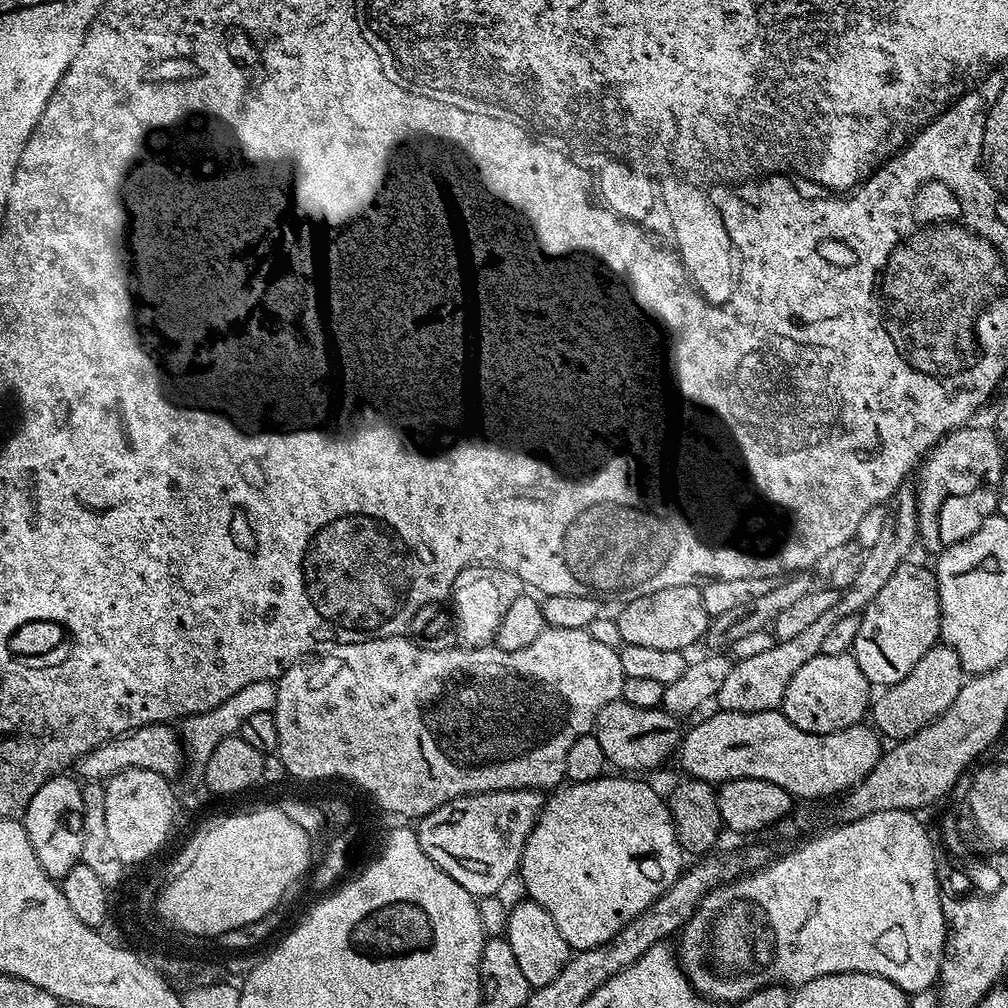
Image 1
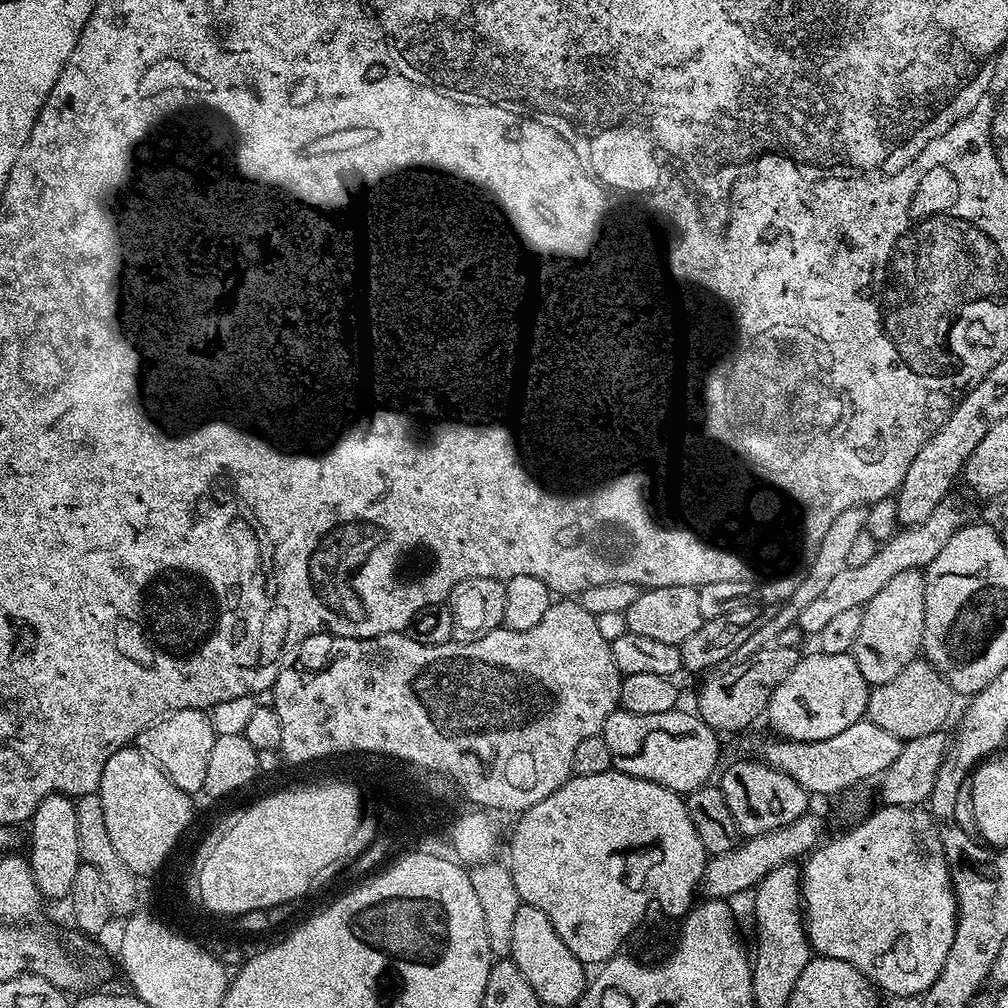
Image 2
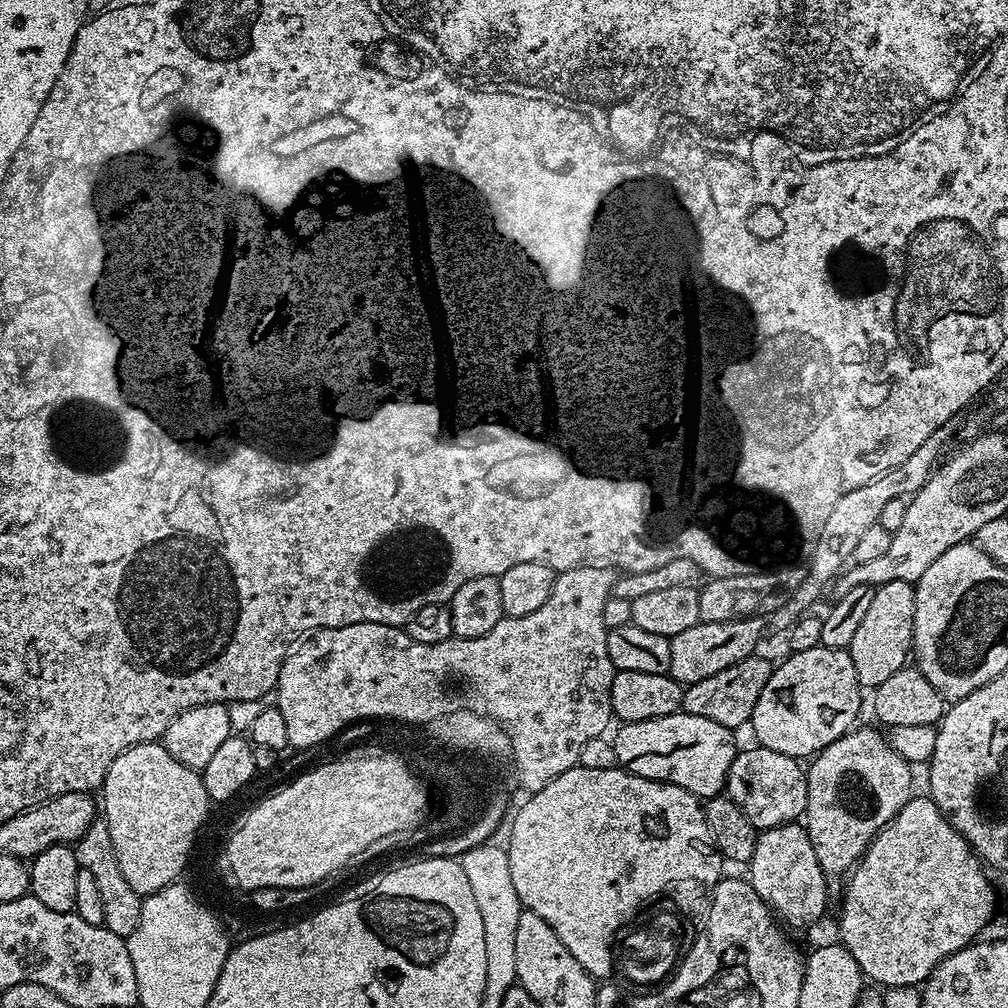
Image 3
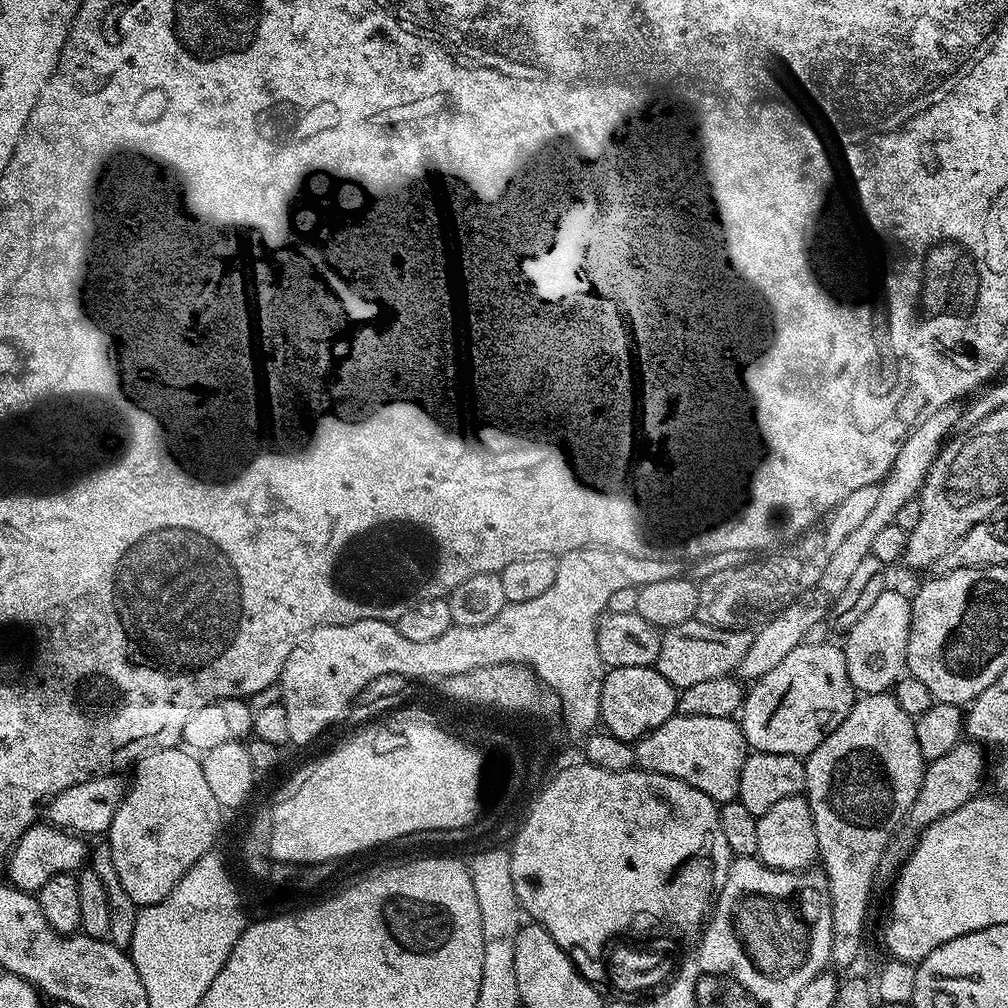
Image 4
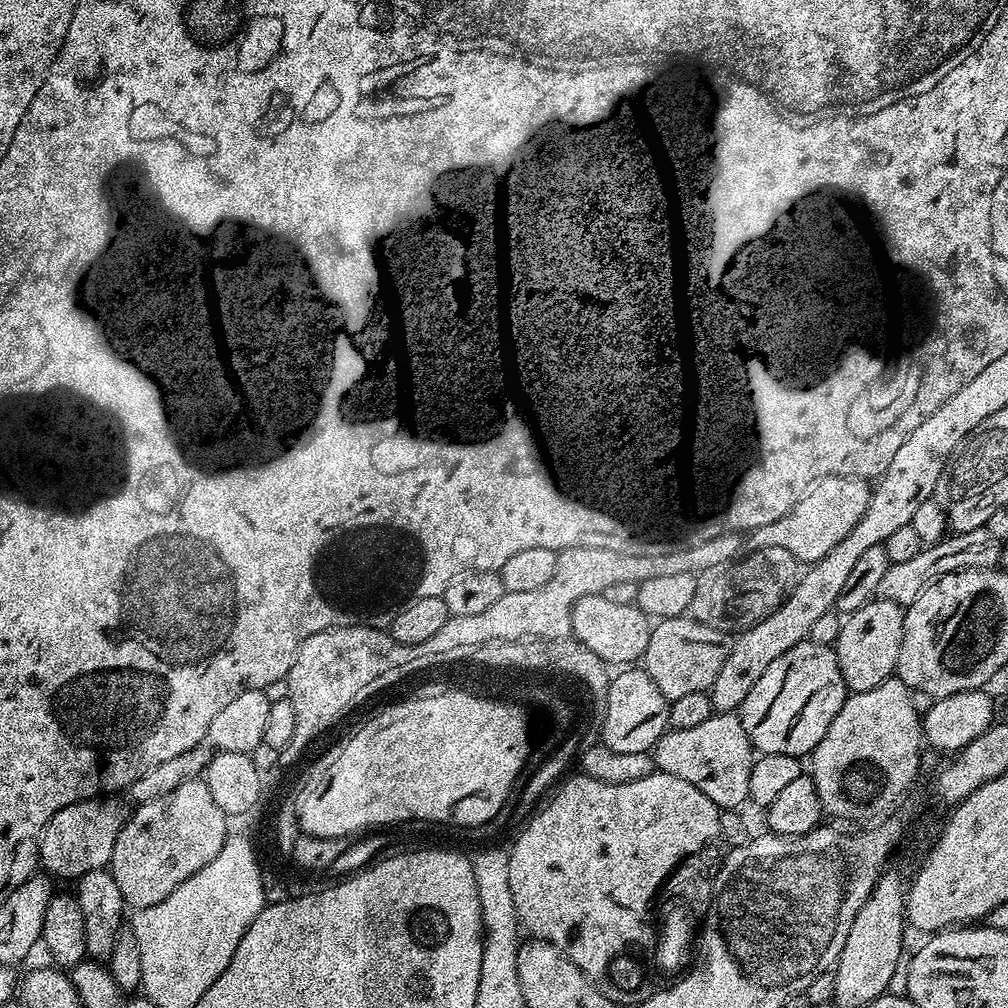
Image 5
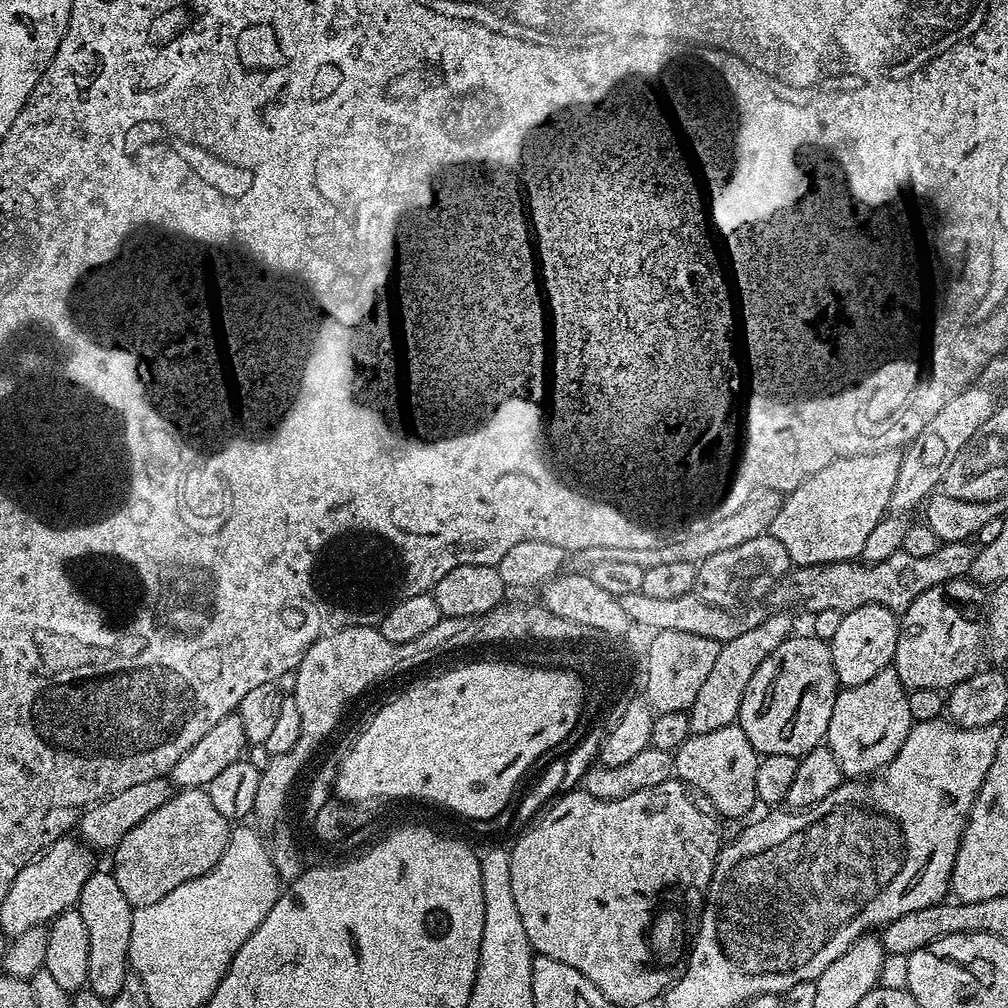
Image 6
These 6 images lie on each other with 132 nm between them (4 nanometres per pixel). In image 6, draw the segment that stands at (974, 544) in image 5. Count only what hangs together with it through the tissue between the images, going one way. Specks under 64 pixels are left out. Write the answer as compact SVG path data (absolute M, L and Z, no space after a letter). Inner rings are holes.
M967 540L950 541L941 543L940 548L927 558L914 558L914 554L906 554L901 550L890 554L890 558L882 558L882 562L873 564L843 560L833 564L796 566L772 589L770 600L784 610L808 607L812 608L813 613L838 610L843 614L858 610L858 606L877 604L900 614L910 606L910 602L914 602L914 598L918 598L918 594L926 594L926 590L945 584L948 580L965 577L977 554L977 549L971 546Z

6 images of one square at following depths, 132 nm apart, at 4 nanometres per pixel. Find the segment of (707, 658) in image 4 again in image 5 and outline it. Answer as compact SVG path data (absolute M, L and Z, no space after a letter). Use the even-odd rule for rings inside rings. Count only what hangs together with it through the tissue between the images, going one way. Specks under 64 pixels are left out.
M688 614L658 620L652 624L642 667L646 674L650 674L650 678L654 678L654 686L658 686L658 690L662 690L662 694L671 702L686 694L711 690L714 678L718 678L718 673L722 671L733 643L729 633L714 630L714 626L706 626Z

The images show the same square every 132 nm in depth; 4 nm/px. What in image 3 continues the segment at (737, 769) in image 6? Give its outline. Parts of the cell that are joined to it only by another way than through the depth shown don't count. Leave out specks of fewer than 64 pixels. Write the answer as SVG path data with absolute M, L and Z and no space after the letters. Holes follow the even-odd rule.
M683 710L662 718L621 723L619 727L611 742L617 765L625 772L682 786L682 790L698 798L719 796L725 791L730 766L738 751L737 733L733 729Z

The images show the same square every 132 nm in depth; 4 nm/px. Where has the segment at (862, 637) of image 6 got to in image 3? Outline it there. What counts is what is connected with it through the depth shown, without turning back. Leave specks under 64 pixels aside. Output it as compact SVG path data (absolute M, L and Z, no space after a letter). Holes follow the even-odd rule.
M891 580L879 585L873 591L870 598L870 607L867 608L862 622L858 625L858 630L854 630L854 638L850 638L850 646L847 648L847 652L854 662L854 674L858 674L858 682L865 689L876 688L882 682L886 682L886 678L890 678L890 674L894 674L894 670L905 667L909 663L910 653L913 651L912 631L914 630L915 605L915 587L901 580Z

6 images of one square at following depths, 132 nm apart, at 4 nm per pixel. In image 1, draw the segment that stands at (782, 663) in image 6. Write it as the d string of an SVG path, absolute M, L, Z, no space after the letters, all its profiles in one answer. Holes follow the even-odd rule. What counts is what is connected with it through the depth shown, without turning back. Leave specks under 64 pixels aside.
M849 653L826 654L810 658L806 666L798 669L798 674L790 678L782 711L785 718L794 722L798 730L814 734L830 734L843 728L853 728L865 719L870 708L870 685L866 674L858 670L858 662Z

